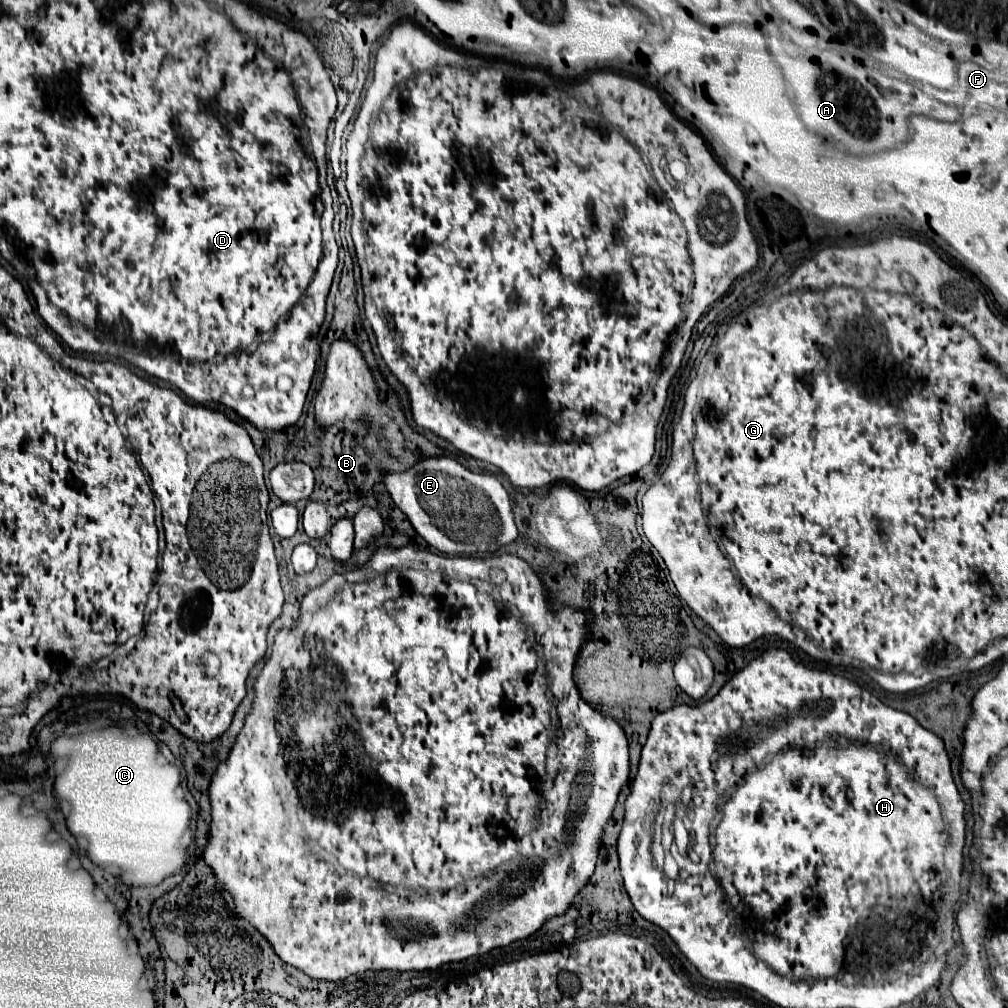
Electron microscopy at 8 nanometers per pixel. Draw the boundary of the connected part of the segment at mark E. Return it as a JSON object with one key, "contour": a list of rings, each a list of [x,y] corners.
{"contour":[[[424,457],[408,471],[382,469],[382,481],[396,507],[410,519],[418,535],[442,553],[494,553],[518,537],[510,499],[502,483],[490,475],[468,471],[452,457]]]}

